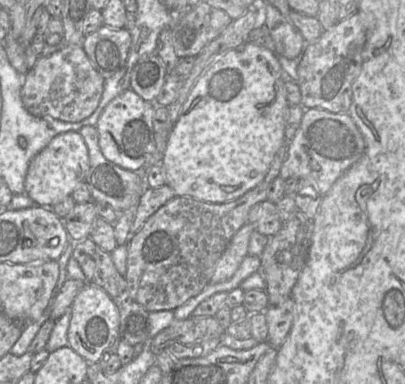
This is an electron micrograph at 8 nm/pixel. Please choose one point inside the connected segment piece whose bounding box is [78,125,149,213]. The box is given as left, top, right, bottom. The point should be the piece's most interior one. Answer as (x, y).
(120, 188)

